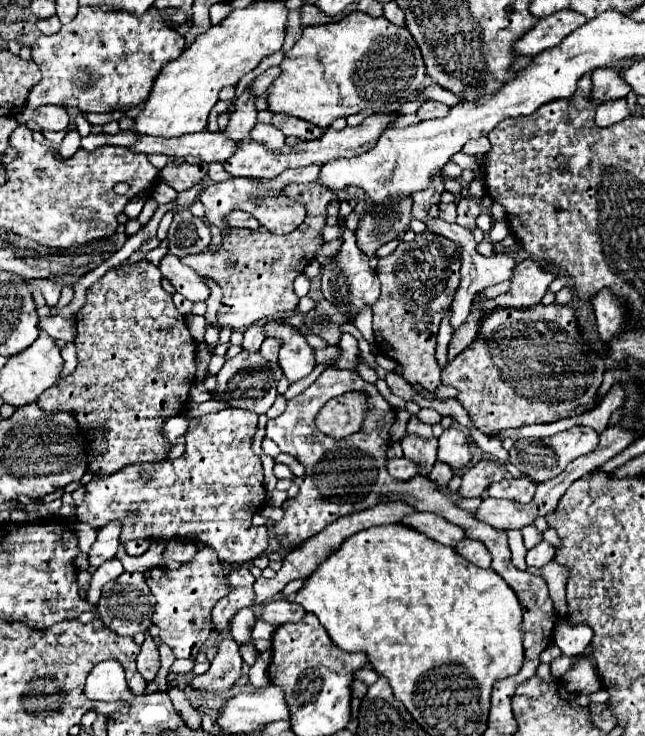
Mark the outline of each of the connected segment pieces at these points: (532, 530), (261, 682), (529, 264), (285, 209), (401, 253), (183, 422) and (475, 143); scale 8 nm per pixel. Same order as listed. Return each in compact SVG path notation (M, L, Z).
M529 524L529 526L521 528L521 534L523 534L523 540L525 540L525 548L527 548L527 550L531 550L535 544L539 544L539 542L541 542L542 536L533 524Z
M257 652L257 658L255 658L255 664L249 668L249 682L251 682L255 688L269 684L269 678L267 678L267 664L263 664L259 652Z
M527 258L523 262L519 262L513 268L513 276L509 278L511 282L511 290L497 296L497 298L487 298L483 296L483 292L479 292L473 298L473 304L481 304L481 318L479 318L479 326L481 320L497 310L497 308L515 308L515 310L523 310L523 308L531 308L535 304L541 302L543 294L547 292L547 286L553 282L555 274L547 268L543 268L539 262Z
M231 178L227 182L219 182L219 184L211 184L207 186L201 194L199 194L199 200L203 202L205 206L205 218L217 226L221 232L227 230L227 216L233 212L233 210L245 210L249 214L253 214L259 224L267 226L267 230L271 230L273 234L287 234L291 230L295 230L301 220L305 218L305 208L303 204L297 204L297 202L289 202L281 192L271 192L267 186L259 186L259 184L253 184L251 180L247 178Z
M429 230L417 234L415 240L411 242L399 242L393 254L379 258L377 266L377 276L381 282L381 296L379 302L375 302L373 306L373 330L375 330L377 350L387 358L397 360L405 368L403 378L407 382L417 382L429 392L435 392L437 386L441 384L441 366L435 360L435 340L437 340L439 322L447 312L447 308L451 306L453 296L459 288L461 282L459 268L461 268L461 246Z
M173 416L169 418L167 424L163 424L163 438L171 440L173 446L177 444L177 440L187 432L187 418L185 416Z
M483 136L483 138L477 138L477 140L469 140L465 146L463 146L463 152L469 154L469 156L483 156L487 150L491 148L489 140Z

